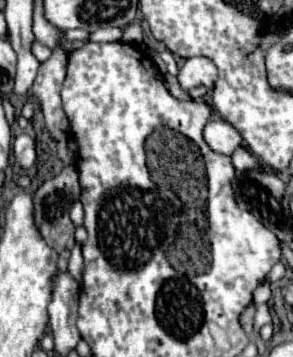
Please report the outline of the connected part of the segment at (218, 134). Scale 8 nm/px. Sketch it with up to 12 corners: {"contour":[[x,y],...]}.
{"contour":[[224,119],[206,123],[204,141],[212,151],[230,155],[242,143]]}

